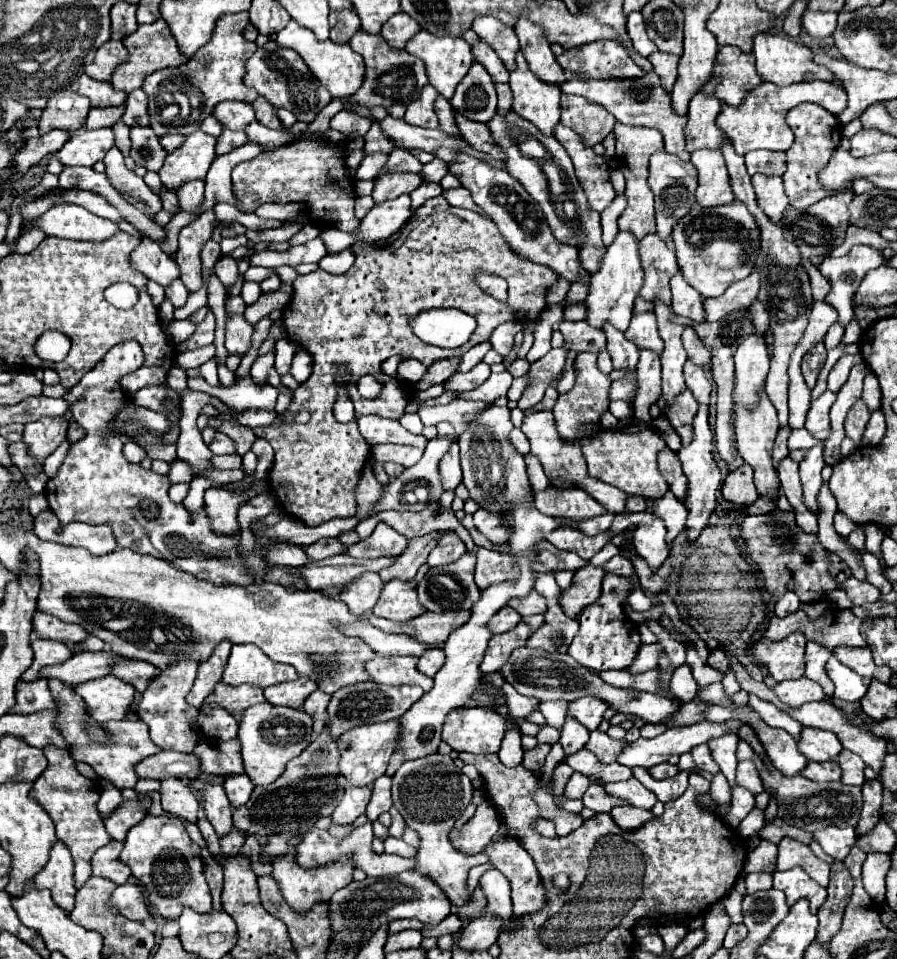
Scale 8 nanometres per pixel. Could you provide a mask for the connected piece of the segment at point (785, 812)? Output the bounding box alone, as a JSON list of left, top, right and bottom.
[736,740,862,832]

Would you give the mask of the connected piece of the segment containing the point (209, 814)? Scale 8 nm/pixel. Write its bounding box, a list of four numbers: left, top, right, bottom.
[202,784,232,838]

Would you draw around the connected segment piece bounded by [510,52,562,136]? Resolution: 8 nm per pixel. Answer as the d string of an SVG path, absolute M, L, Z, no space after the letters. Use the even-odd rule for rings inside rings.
M518 52L516 64L516 70L510 72L510 88L514 94L512 110L532 122L544 136L554 136L560 120L560 88L538 80L530 72L522 52Z

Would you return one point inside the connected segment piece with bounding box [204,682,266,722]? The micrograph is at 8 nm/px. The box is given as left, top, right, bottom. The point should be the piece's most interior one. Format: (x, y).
(235, 700)

